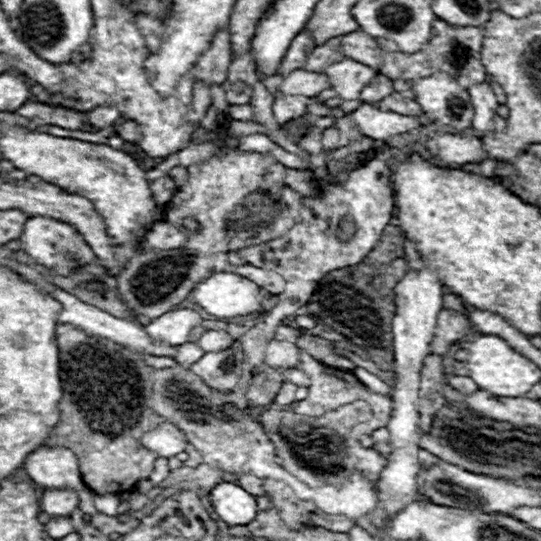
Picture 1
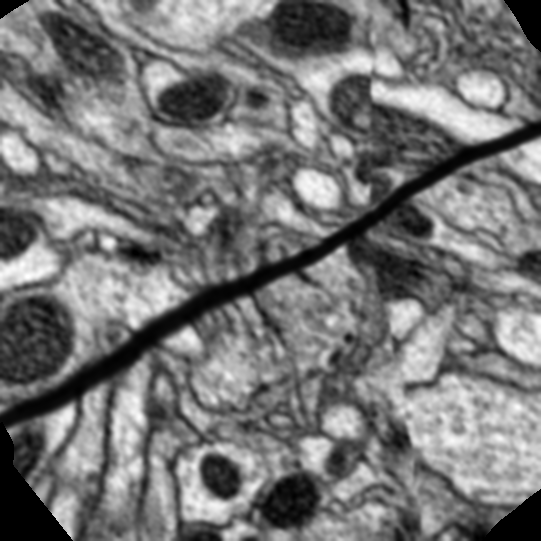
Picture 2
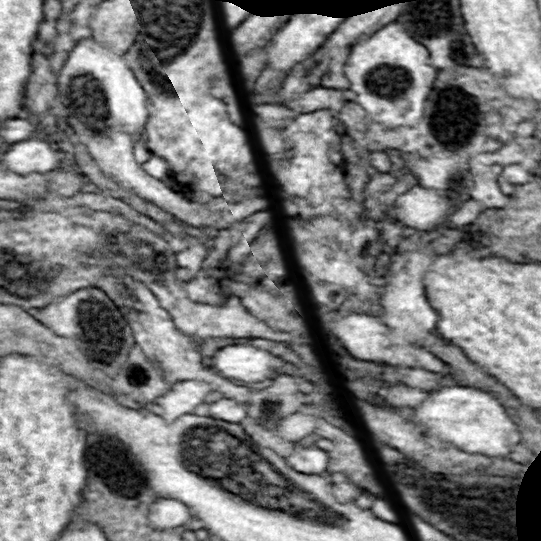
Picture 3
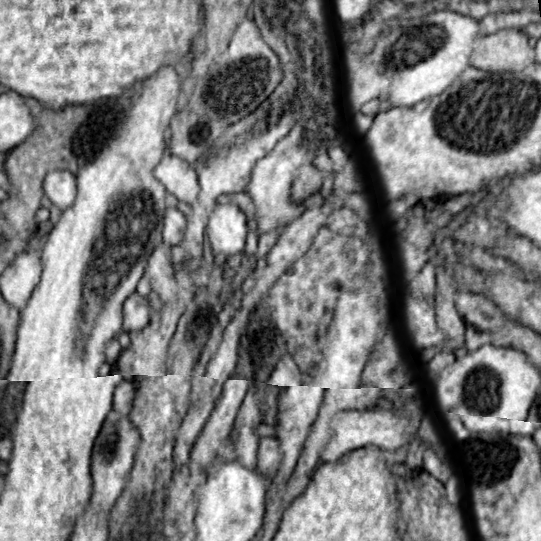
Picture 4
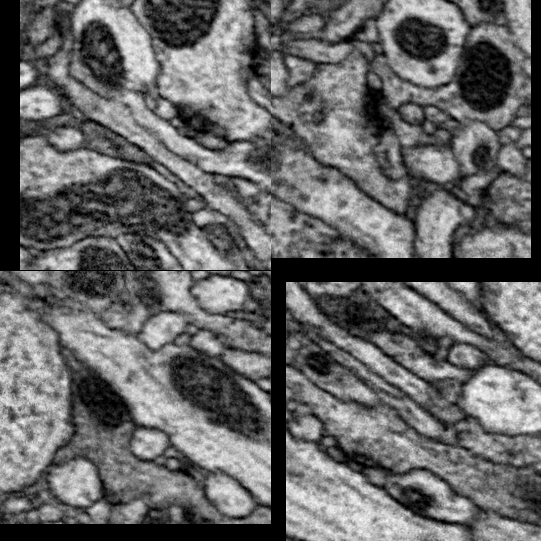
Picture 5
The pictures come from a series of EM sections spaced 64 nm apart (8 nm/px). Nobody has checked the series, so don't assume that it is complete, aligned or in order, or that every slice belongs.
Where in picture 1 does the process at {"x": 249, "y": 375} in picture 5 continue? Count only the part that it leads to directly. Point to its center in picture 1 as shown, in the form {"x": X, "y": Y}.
{"x": 282, "y": 355}

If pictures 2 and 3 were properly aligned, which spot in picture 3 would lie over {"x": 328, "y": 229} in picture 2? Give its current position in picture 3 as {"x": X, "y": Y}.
{"x": 293, "y": 343}

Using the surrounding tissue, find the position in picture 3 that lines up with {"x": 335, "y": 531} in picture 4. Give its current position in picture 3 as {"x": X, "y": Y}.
{"x": 509, "y": 327}

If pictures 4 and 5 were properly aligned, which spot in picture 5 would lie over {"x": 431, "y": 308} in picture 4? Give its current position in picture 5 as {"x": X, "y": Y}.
{"x": 329, "y": 67}

